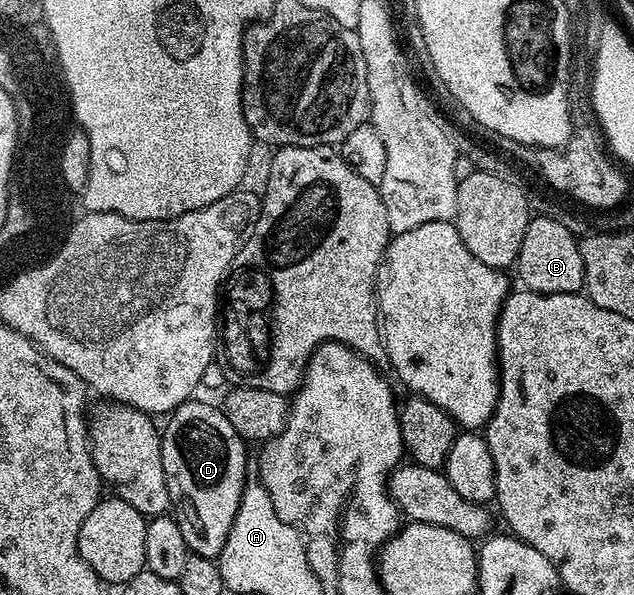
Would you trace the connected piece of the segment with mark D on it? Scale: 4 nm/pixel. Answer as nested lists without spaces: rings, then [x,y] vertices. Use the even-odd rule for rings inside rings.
[[[188,399],[169,413],[167,420],[170,421],[160,432],[162,461],[172,512],[184,534],[184,542],[193,555],[214,560],[228,542],[236,510],[240,510],[242,492],[248,483],[248,444],[236,434],[221,407],[213,408],[198,399]]]

